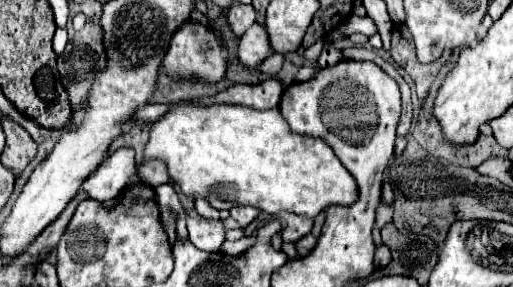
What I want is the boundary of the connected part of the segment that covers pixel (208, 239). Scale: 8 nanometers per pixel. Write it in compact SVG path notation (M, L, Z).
M189 214L187 216L187 230L189 230L189 240L199 250L217 252L217 250L221 250L221 244L225 242L223 220L205 220L203 216Z

